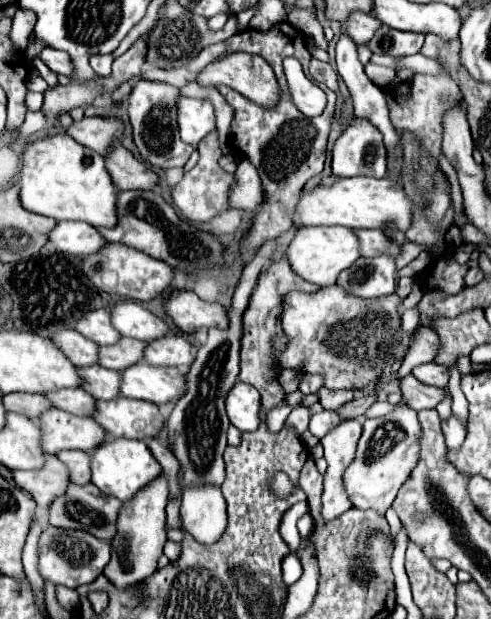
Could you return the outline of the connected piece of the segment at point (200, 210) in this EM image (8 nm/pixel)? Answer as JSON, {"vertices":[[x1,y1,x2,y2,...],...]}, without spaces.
{"vertices":[[217,133,209,135,209,139,205,139,205,143,199,145,199,161,197,165,185,173,185,177,175,185,173,189,173,199,177,209,181,211,183,219,191,219,191,221,211,221,215,215,223,213,229,209,229,191,235,183,235,175,227,173,219,167,217,157,221,155,221,149,213,147,213,143,219,143]]}

